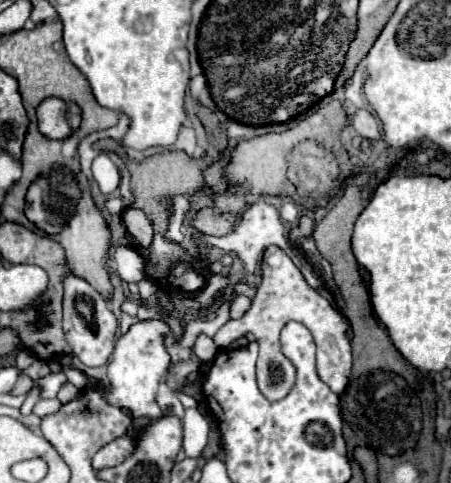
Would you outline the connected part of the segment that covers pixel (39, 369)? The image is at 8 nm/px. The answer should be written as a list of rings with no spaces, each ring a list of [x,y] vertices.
[[[34,360],[34,364],[26,370],[28,372],[28,376],[32,378],[32,380],[38,380],[38,378],[44,378],[50,370],[48,370],[48,364],[46,362],[40,362],[40,360]]]

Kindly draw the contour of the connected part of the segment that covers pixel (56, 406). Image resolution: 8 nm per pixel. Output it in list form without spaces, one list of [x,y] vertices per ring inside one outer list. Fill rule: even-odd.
[[[42,398],[36,406],[34,406],[34,414],[36,416],[48,416],[48,414],[56,414],[60,410],[62,402],[58,398]]]

